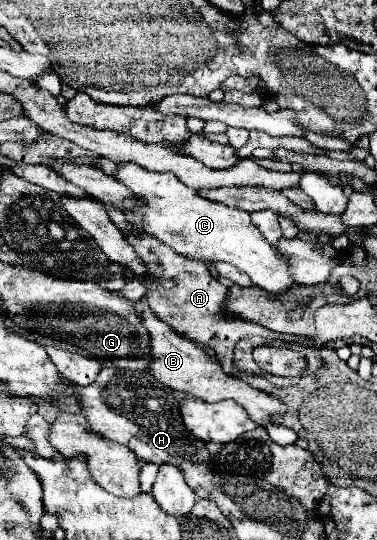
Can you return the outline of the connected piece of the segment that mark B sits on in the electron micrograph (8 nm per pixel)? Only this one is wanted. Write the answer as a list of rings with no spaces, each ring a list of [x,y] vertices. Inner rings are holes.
[[[142,299],[133,302],[139,316],[143,318],[143,324],[149,332],[149,374],[159,380],[161,384],[165,384],[171,390],[179,390],[185,392],[189,396],[195,396],[203,402],[221,402],[221,400],[233,400],[239,406],[243,406],[249,414],[249,418],[253,422],[257,422],[259,426],[269,424],[273,414],[285,414],[287,406],[283,406],[277,398],[251,388],[247,382],[243,382],[241,378],[233,378],[229,374],[225,374],[217,362],[217,358],[207,356],[203,352],[203,346],[199,342],[191,342],[189,338],[183,338],[181,334],[175,334],[175,330],[171,330],[171,326],[167,326],[163,320],[155,318],[151,312],[147,302]]]

